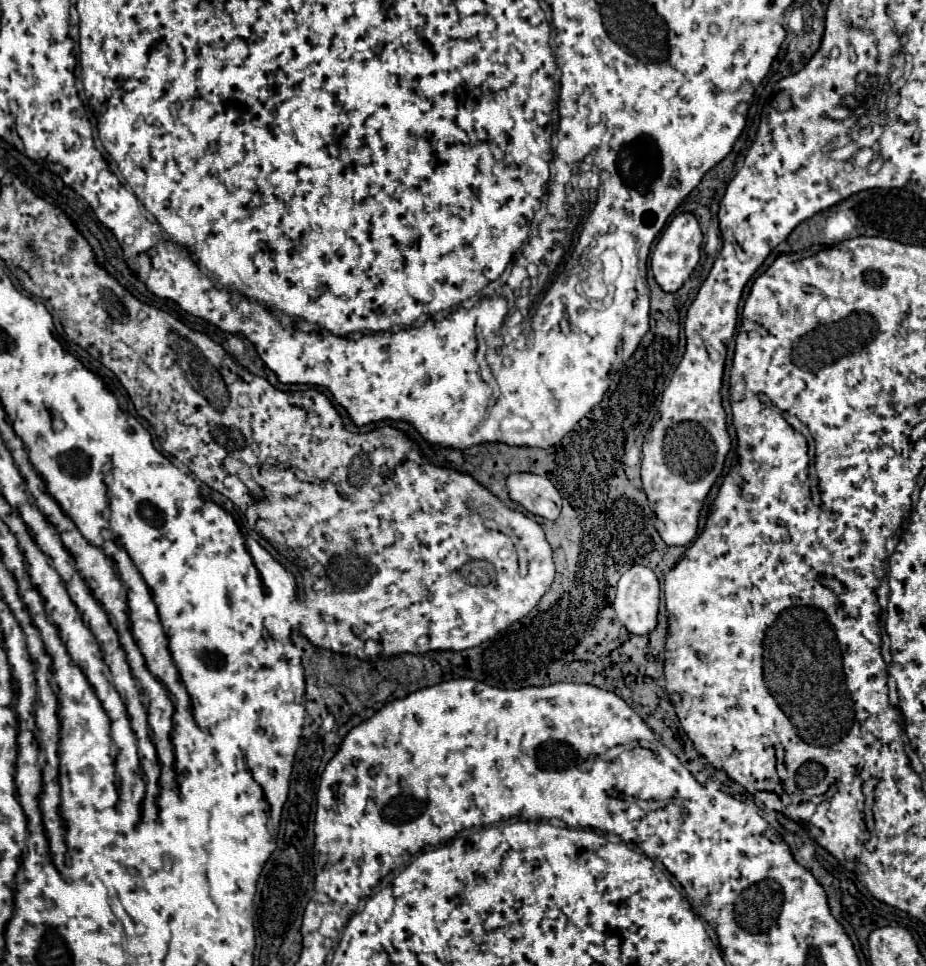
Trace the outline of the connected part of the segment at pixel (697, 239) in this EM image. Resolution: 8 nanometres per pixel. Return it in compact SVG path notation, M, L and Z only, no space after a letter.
M679 214L665 228L665 232L661 234L661 238L655 246L655 252L651 254L651 270L653 270L655 282L665 292L677 292L681 288L681 284L691 276L691 272L697 266L699 256L701 256L701 242L703 242L703 234L701 234L701 228L693 214Z

